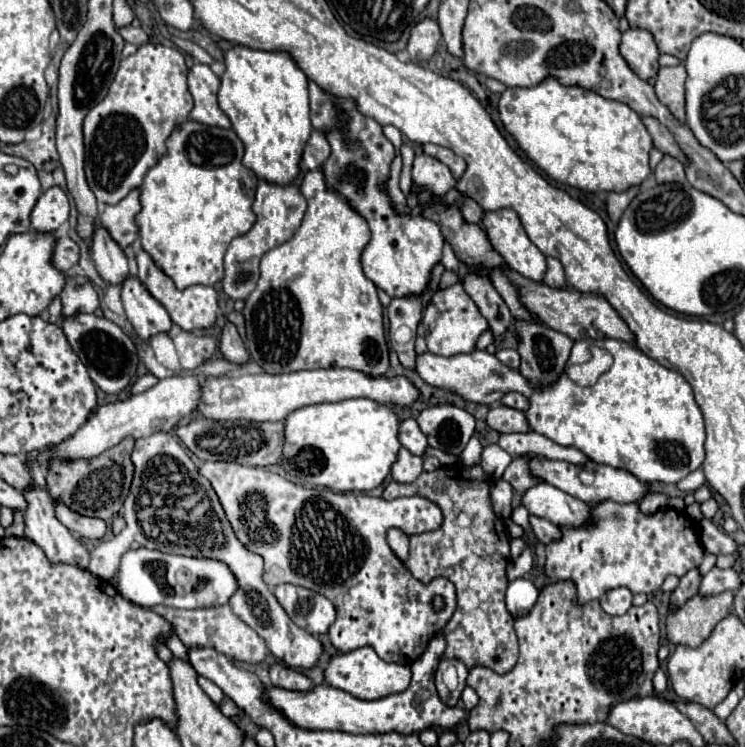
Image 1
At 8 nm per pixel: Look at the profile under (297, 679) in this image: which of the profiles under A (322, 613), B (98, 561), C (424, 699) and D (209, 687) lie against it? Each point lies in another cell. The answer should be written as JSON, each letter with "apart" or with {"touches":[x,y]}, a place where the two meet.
{"A":"apart","B":{"touches":[288,665]},"C":{"touches":[290,689]},"D":"apart"}

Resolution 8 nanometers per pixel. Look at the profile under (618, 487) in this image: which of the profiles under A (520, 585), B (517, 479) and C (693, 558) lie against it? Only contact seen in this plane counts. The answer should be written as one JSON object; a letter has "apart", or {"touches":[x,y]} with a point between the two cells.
{"A":"apart","B":{"touches":[531,472]},"C":{"touches":[615,501]}}

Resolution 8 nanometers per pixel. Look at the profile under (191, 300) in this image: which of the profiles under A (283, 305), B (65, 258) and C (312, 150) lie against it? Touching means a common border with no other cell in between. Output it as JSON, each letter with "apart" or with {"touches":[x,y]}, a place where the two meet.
{"A":"apart","B":"apart","C":"apart"}

